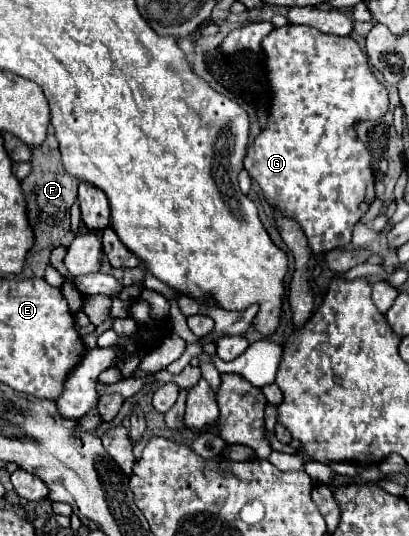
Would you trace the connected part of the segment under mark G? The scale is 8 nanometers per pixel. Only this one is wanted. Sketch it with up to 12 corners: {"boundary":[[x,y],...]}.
{"boundary":[[264,37],[244,169],[314,253],[374,201],[356,123],[388,91],[352,37]]}

